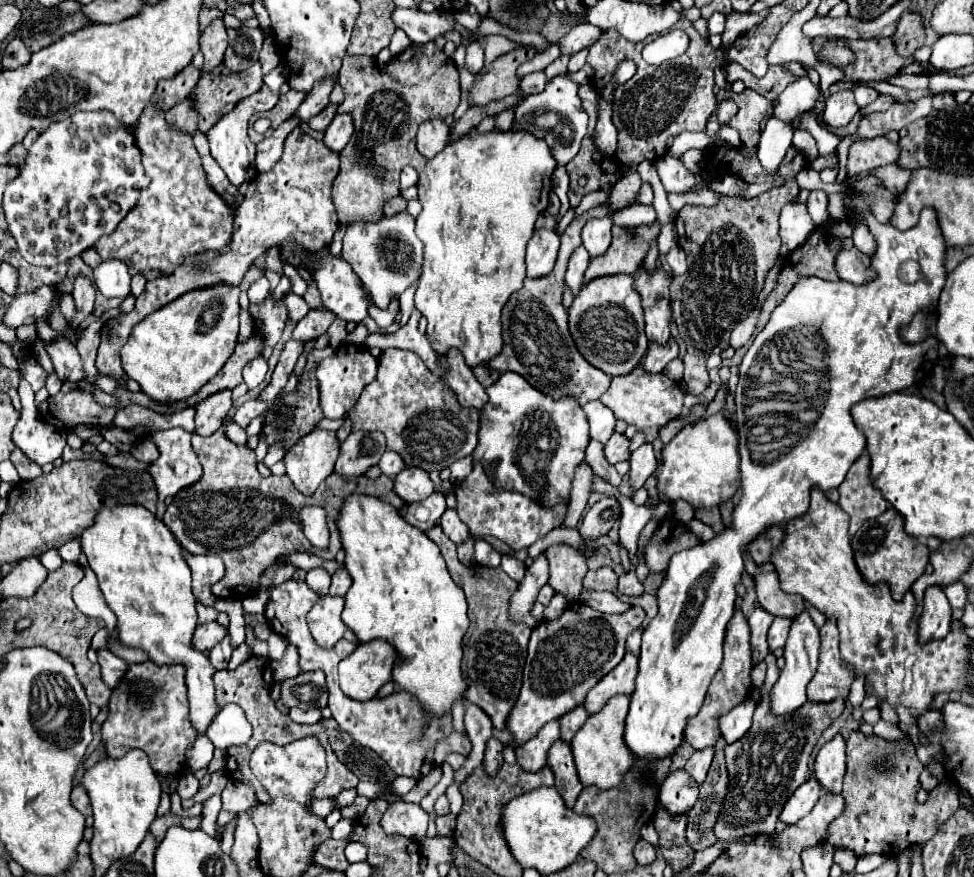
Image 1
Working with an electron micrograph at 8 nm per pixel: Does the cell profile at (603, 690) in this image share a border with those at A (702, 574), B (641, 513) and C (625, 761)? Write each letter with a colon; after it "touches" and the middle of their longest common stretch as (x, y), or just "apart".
A: touches (635, 676)
B: apart
C: touches (608, 701)

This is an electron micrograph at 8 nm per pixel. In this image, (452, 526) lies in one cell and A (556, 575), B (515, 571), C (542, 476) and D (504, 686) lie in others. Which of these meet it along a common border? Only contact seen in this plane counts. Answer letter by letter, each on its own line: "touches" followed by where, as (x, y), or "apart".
A: apart
B: apart
C: apart
D: touches (446, 535)

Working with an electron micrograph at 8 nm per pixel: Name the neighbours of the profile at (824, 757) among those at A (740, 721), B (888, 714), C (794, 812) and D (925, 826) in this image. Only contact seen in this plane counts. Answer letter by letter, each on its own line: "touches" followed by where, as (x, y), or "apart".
A: apart
B: apart
C: touches (817, 782)
D: touches (845, 766)

